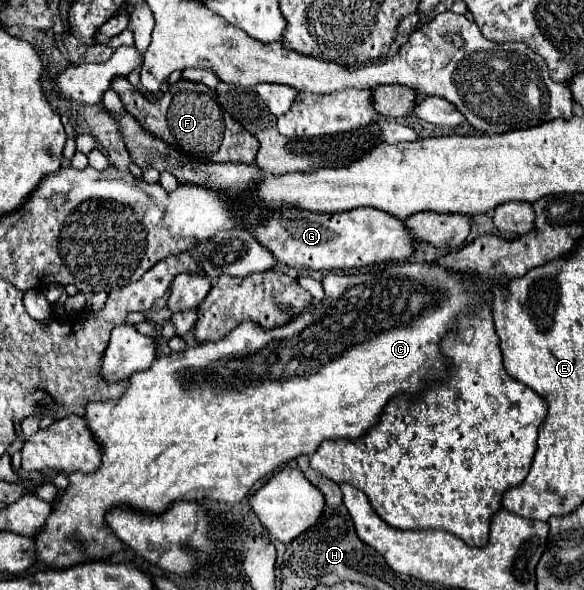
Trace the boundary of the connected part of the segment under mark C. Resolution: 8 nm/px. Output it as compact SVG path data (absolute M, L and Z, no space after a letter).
M394 263L388 265L388 269L376 273L358 273L358 275L328 275L322 279L326 297L322 301L312 301L312 305L296 317L296 321L290 321L288 325L276 327L276 329L260 329L256 323L242 323L232 333L228 333L224 339L216 343L202 343L188 347L180 353L168 353L160 355L150 369L134 373L130 377L128 389L122 393L120 399L112 401L100 401L100 403L88 403L86 405L86 425L94 437L94 441L100 445L102 463L94 473L70 473L66 491L54 501L54 509L50 517L46 519L44 529L34 537L36 557L38 563L50 565L54 569L72 567L86 561L98 561L108 559L114 553L122 553L126 545L112 533L112 529L106 523L106 513L114 507L130 507L132 511L144 513L144 515L162 515L172 507L176 501L200 501L210 499L216 503L240 503L252 485L266 475L274 473L278 467L290 463L298 455L312 455L318 445L326 439L358 439L364 431L368 431L372 425L376 425L384 405L396 397L398 393L416 393L424 387L428 379L442 377L446 359L438 351L438 341L448 333L448 329L454 327L454 321L462 313L470 313L474 309L478 299L484 299L492 303L492 287L480 287L476 285L474 277L450 273L446 269L440 269L434 263Z

